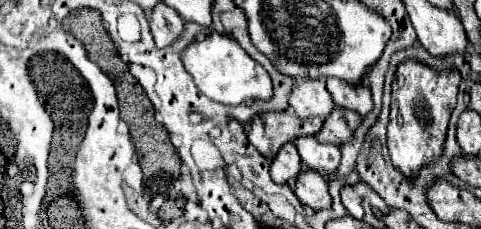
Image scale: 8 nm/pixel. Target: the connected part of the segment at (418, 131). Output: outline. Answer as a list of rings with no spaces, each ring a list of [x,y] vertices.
[[[403,61],[397,67],[393,81],[393,99],[391,99],[391,119],[387,127],[387,147],[393,161],[393,167],[411,181],[421,167],[435,163],[443,155],[447,125],[451,111],[457,105],[461,75],[457,71],[435,73],[419,61]]]

